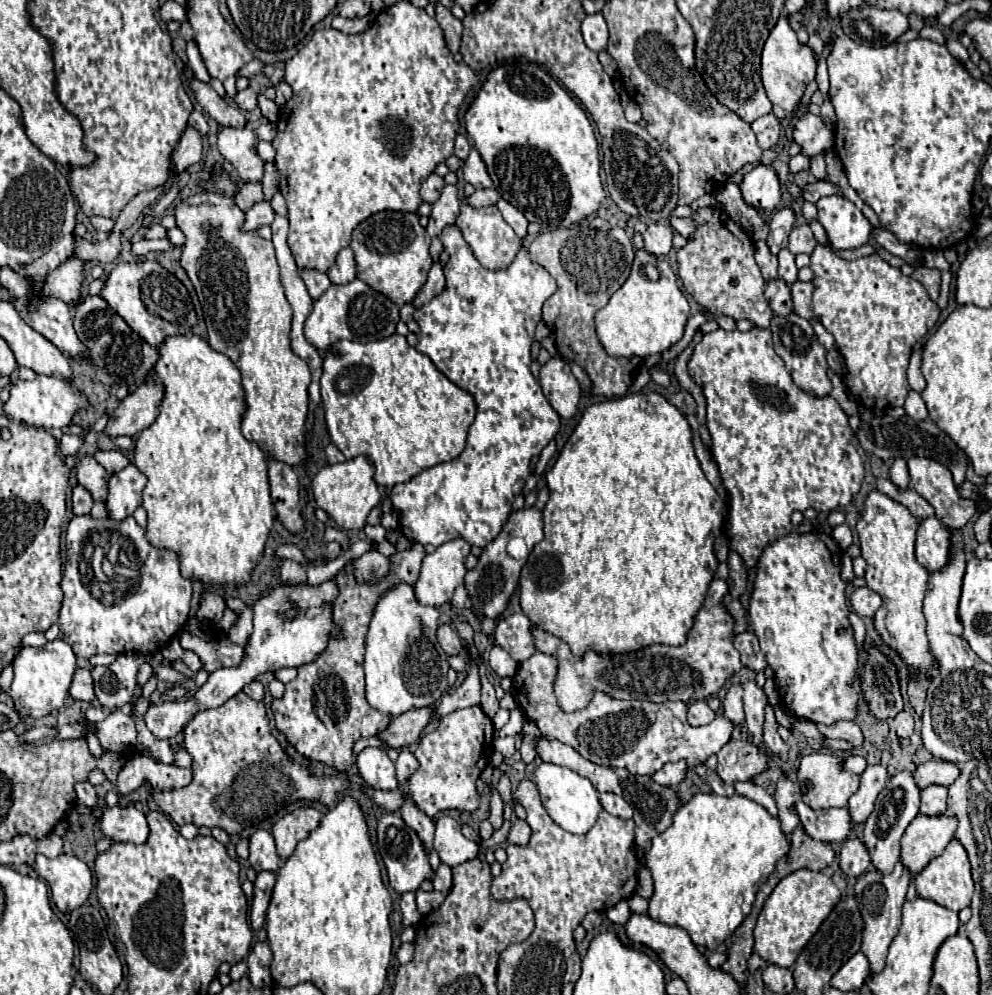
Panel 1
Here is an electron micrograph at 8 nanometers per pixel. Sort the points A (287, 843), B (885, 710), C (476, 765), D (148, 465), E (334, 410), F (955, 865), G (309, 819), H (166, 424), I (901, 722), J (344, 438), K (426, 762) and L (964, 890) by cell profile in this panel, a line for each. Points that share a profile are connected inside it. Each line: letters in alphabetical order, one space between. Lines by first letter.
A G
B
C K
D H
E J
F L
I

